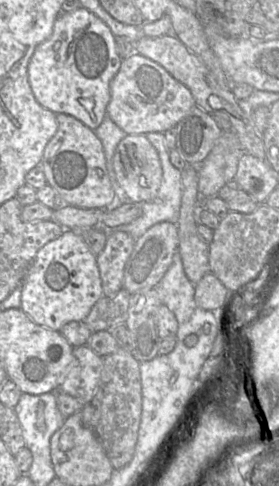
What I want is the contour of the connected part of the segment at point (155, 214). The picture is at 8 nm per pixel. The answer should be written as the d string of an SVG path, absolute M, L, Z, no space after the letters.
M146 133L143 134L150 141L150 143L155 147L158 152L163 176L162 182L157 193L157 196L145 202L140 202L141 204L141 216L132 221L129 224L114 228L114 229L105 229L105 232L110 230L120 230L128 233L134 239L141 237L150 227L160 222L171 222L177 224L180 214L181 206L181 197L182 197L182 180L181 180L181 171L174 167L169 160L169 151L165 146L164 133Z

